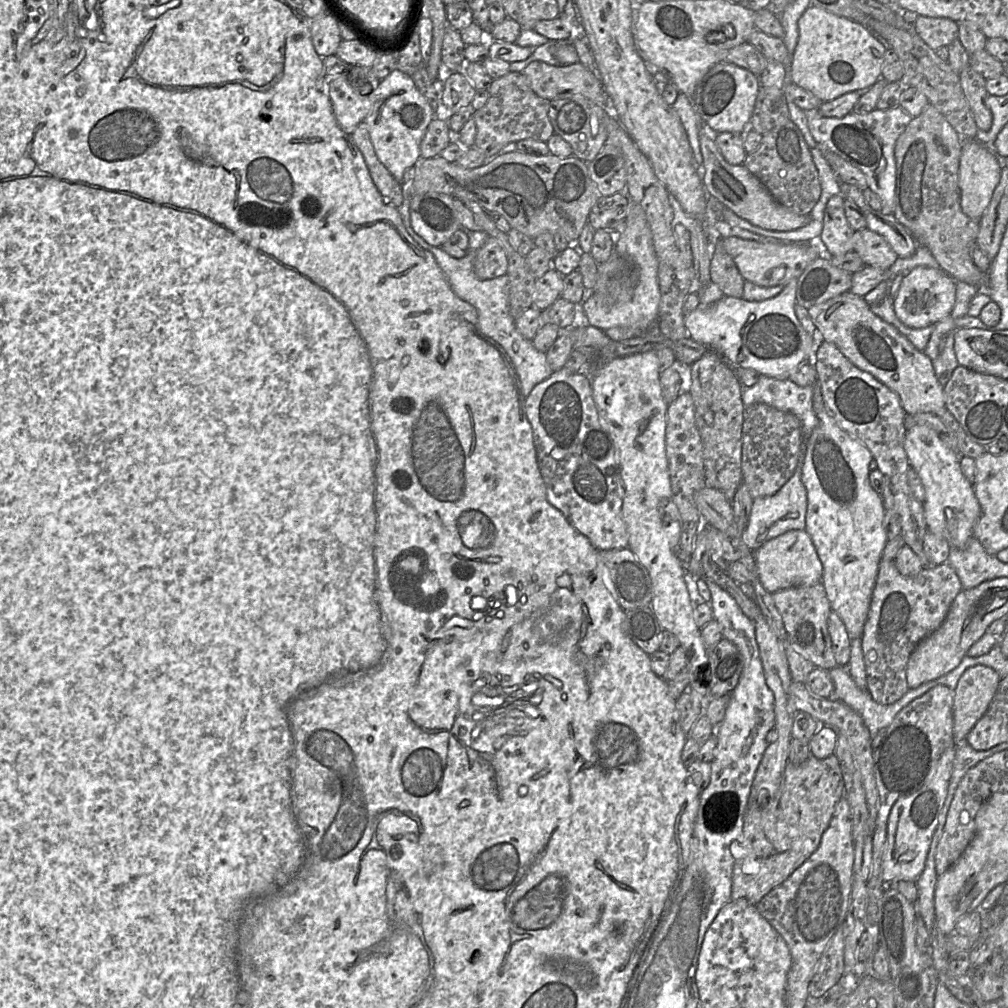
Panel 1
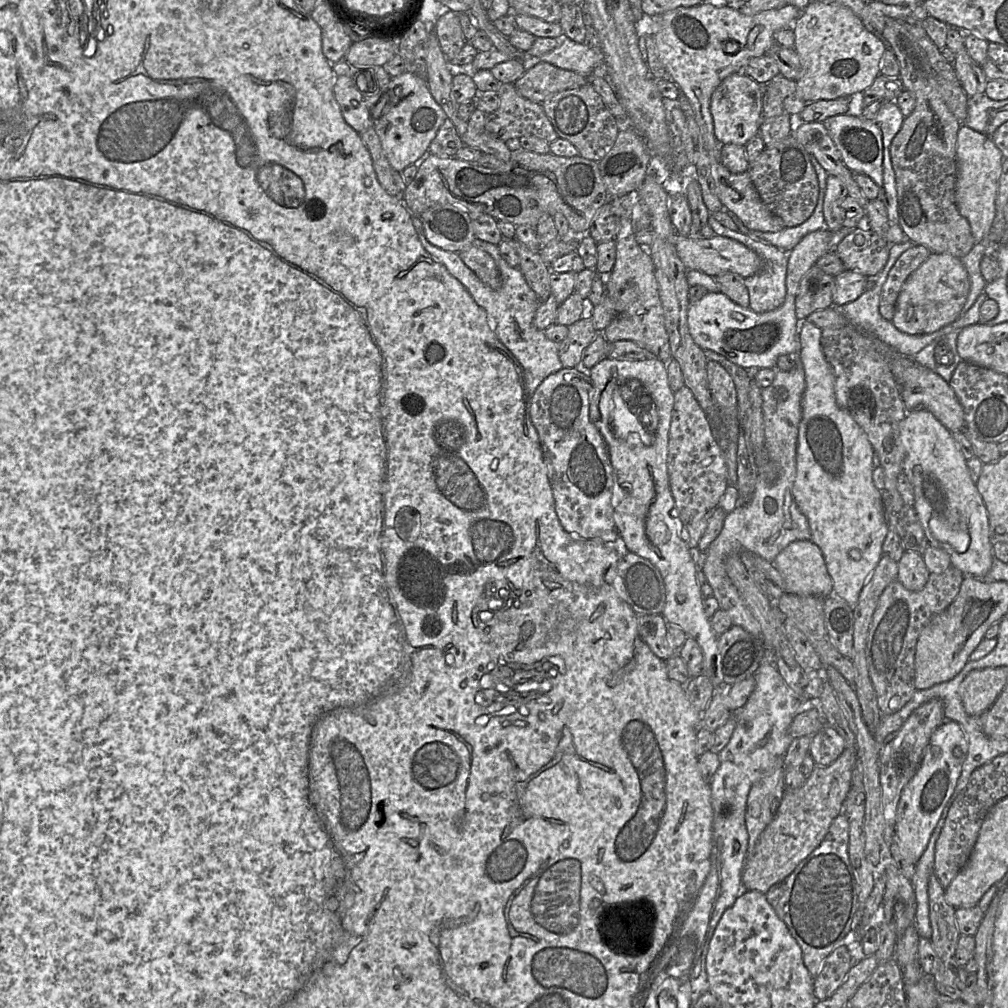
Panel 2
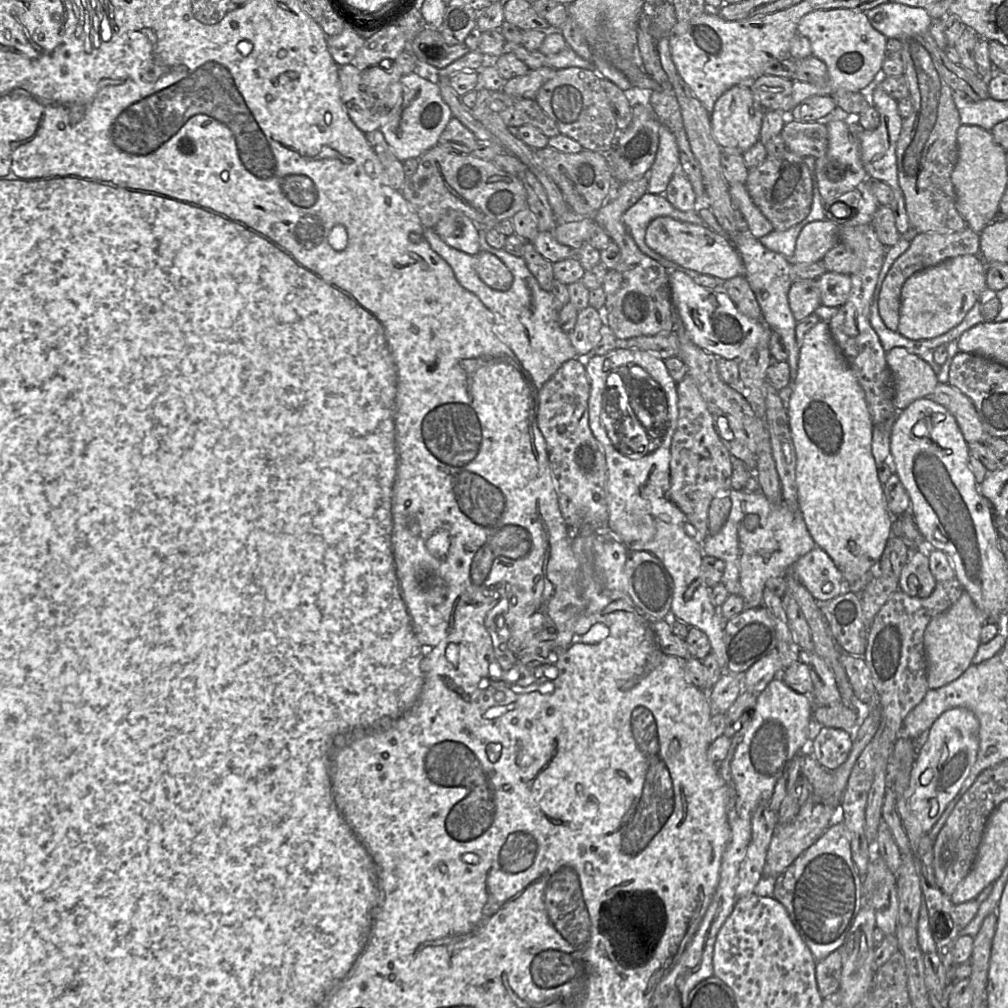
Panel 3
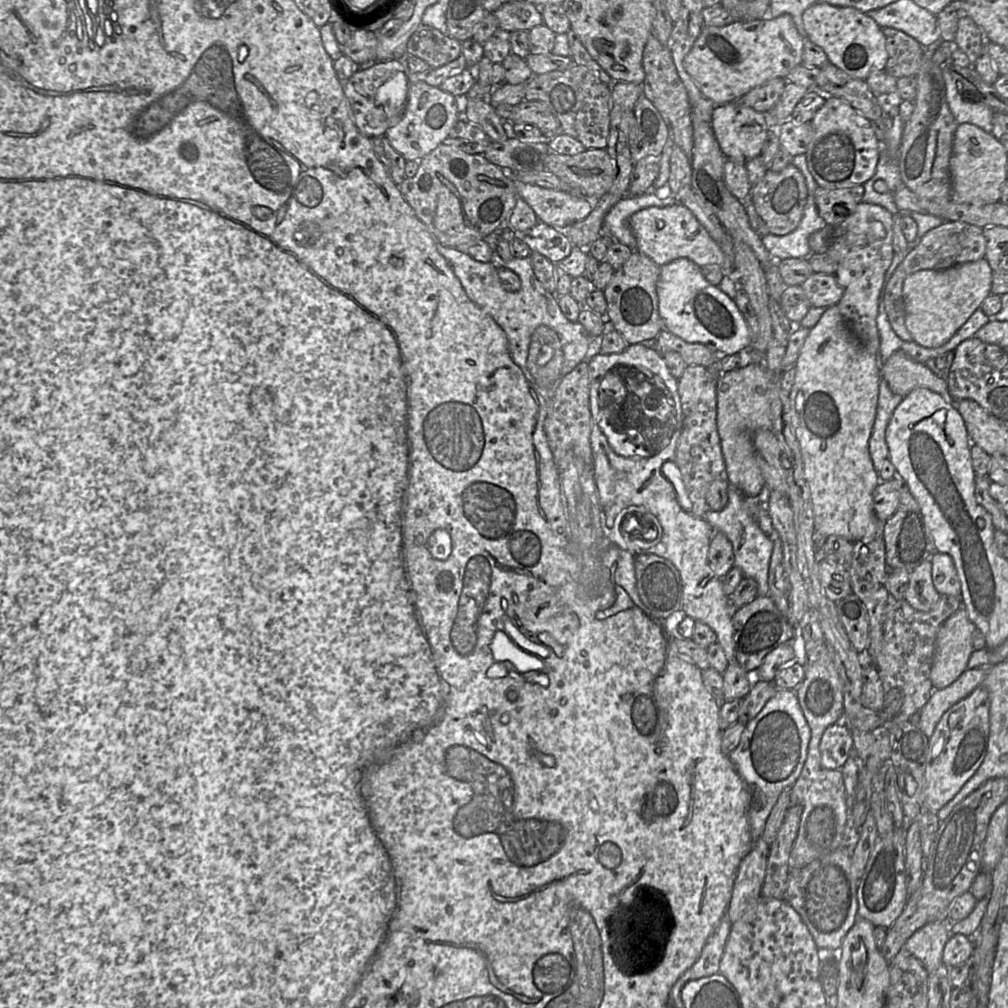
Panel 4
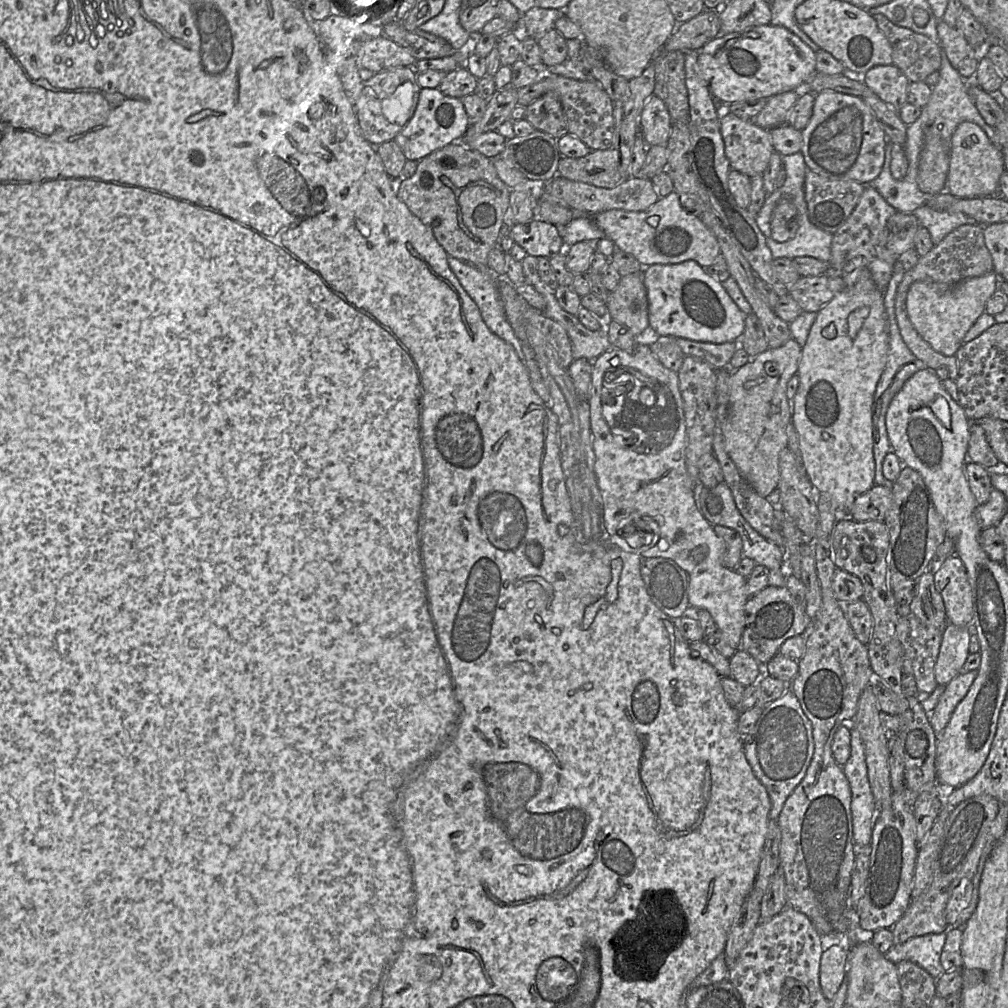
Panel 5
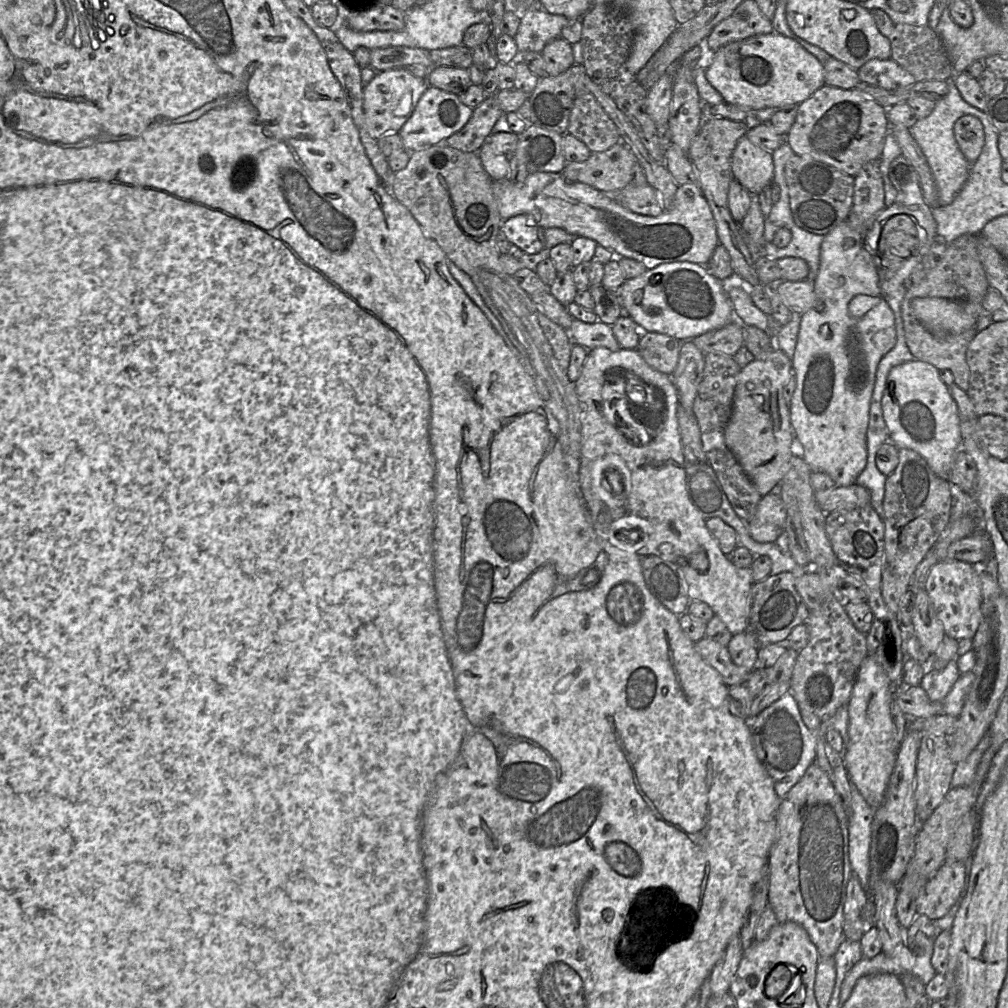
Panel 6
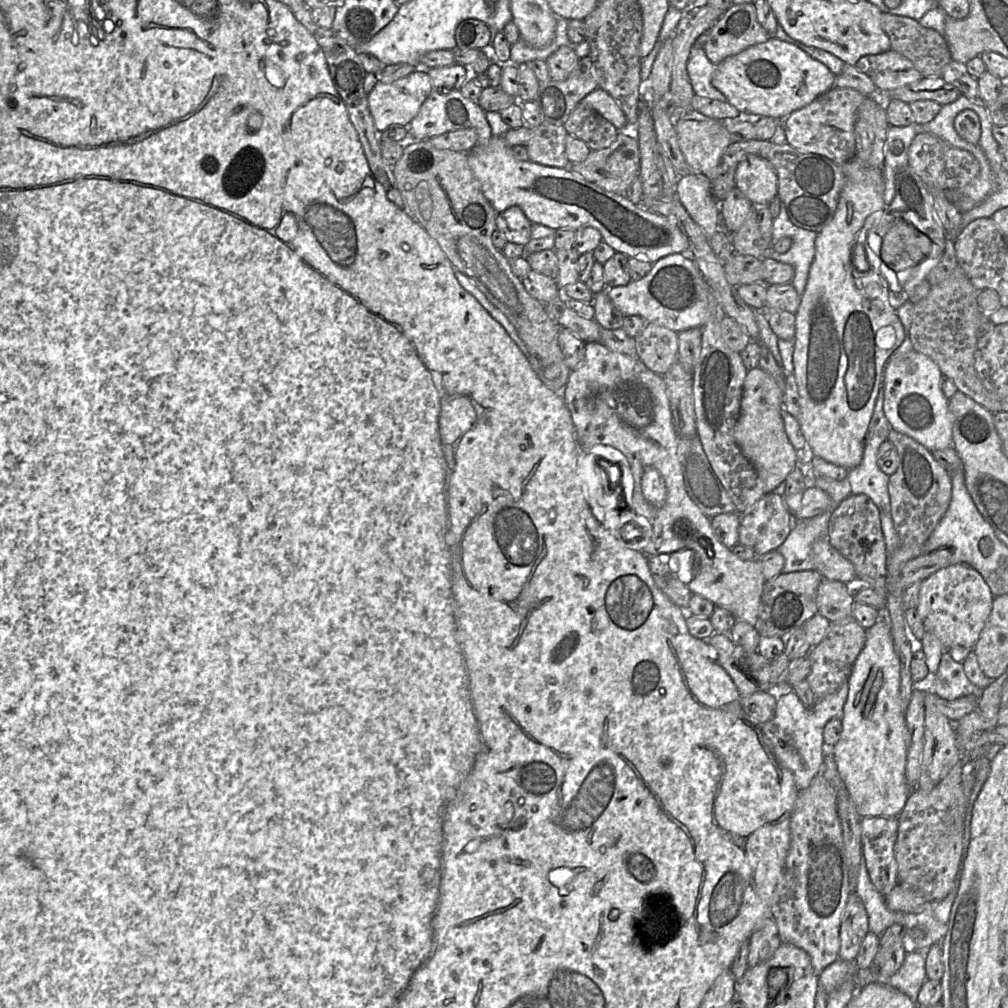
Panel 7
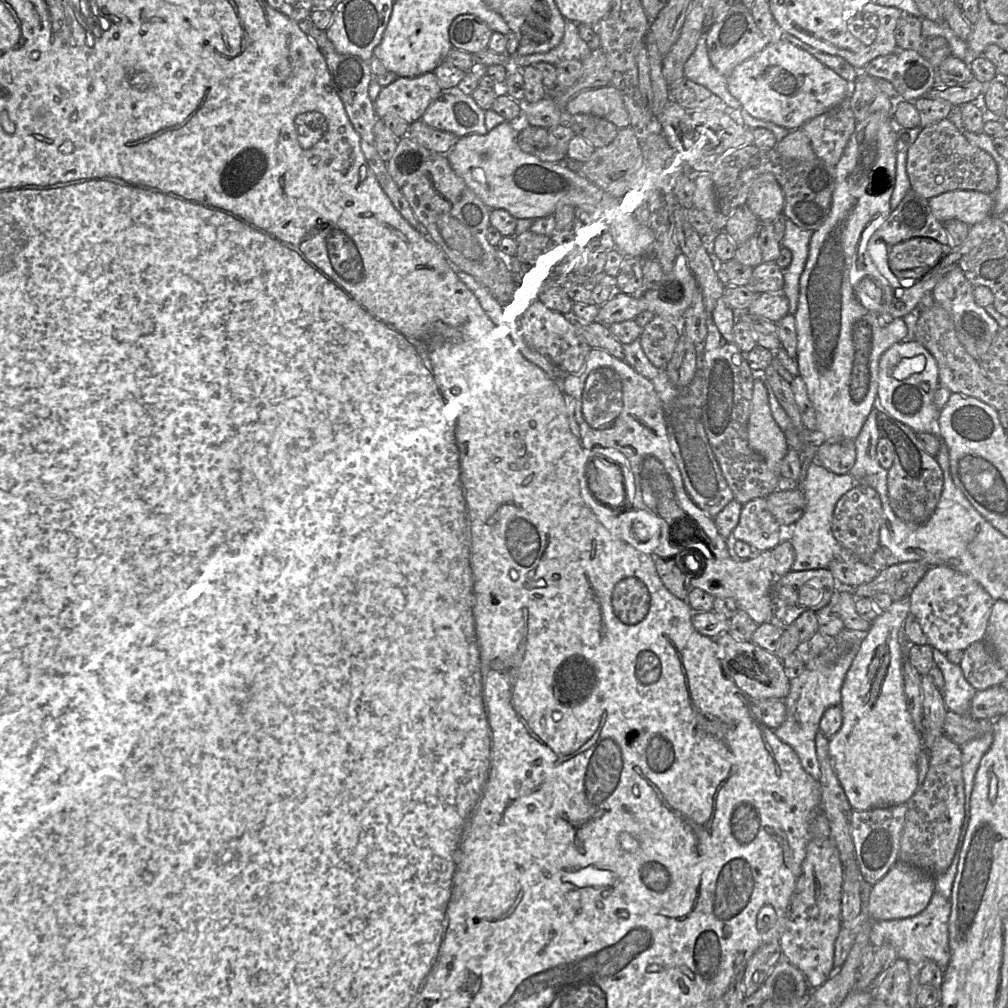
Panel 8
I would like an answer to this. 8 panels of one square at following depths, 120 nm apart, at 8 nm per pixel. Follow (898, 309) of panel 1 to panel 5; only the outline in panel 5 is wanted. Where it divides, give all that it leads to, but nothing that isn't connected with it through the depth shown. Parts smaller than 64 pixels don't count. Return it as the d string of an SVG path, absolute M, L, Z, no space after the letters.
M994 271L964 279L955 285L916 281L909 287L906 298L908 317L919 335L935 351L945 356L955 355L968 330L985 312L987 300L998 292L1000 281Z

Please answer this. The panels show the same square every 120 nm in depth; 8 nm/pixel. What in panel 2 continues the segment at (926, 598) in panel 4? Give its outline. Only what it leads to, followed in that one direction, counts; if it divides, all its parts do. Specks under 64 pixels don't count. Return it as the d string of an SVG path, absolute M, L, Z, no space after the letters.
M906 549L897 562L897 580L910 591L920 591L926 585L930 572L926 567L922 554Z

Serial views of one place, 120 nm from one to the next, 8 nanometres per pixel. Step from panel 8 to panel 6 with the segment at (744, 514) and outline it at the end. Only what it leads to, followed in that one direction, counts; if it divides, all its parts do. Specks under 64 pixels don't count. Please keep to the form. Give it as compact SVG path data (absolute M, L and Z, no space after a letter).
M779 495L761 497L755 515L747 523L750 536L757 542L775 541L784 531L786 510Z

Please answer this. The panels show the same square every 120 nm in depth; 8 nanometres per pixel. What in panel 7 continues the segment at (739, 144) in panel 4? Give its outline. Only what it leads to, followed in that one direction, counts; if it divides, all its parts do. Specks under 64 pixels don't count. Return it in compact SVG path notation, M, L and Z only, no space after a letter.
M754 154L737 165L735 184L754 207L770 204L778 194L777 174L773 166Z

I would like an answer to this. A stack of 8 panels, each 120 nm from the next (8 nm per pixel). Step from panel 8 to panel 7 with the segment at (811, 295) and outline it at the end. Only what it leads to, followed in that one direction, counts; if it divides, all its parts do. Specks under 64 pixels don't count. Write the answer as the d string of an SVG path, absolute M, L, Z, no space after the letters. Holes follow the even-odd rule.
M857 156L842 164L841 169L845 183L838 205L831 221L817 233L806 287L794 313L793 373L799 393L800 414L797 420L810 452L814 457L850 470L862 461L865 435L883 382L884 367L903 342L904 328L889 303L888 284L880 273L879 260L867 243L869 230L886 207L883 170L865 166ZM859 247L862 247L870 263L867 272L859 270L863 268L858 255Z

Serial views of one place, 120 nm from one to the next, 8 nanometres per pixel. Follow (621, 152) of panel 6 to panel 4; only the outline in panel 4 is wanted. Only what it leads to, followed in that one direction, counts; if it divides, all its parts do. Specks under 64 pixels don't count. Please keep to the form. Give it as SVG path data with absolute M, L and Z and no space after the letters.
M586 149L576 155L551 152L545 159L545 170L574 185L594 205L611 188L616 169L606 149Z

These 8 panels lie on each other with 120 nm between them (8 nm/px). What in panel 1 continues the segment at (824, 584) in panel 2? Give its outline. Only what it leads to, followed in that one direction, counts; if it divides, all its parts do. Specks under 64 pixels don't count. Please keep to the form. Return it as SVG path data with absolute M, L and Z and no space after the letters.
M790 530L773 538L754 551L757 577L770 593L822 583L823 567L810 536L805 530Z

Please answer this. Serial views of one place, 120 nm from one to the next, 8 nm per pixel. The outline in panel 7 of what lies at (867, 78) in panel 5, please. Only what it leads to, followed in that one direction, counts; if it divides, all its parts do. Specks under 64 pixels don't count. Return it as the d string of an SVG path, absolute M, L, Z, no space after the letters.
M893 49L864 55L854 66L872 79L880 93L916 83L923 78L909 59Z

